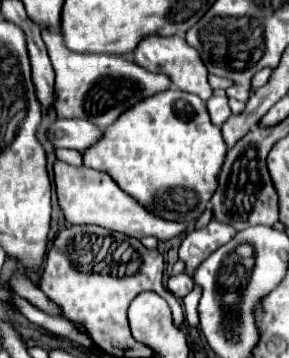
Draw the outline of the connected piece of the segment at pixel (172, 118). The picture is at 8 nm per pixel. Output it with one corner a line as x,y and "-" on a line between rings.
172,87
124,111
116,123
104,131
104,137
84,151
84,165
110,173
120,189
136,201
142,201
142,205
158,217
178,223
194,223
204,213
214,189
218,187
218,173
226,159
226,151
226,141
222,139
220,127
210,121
206,103
196,95

